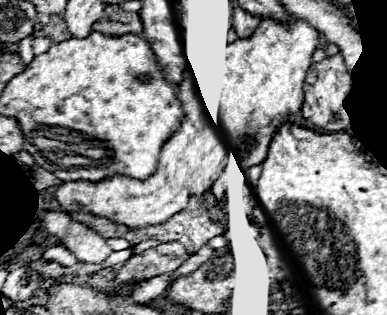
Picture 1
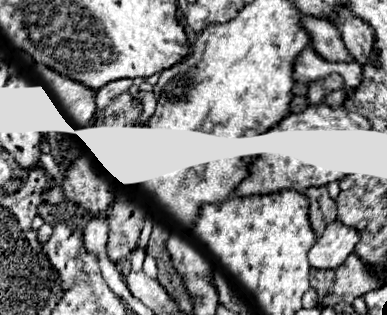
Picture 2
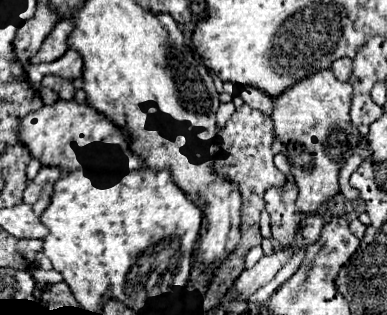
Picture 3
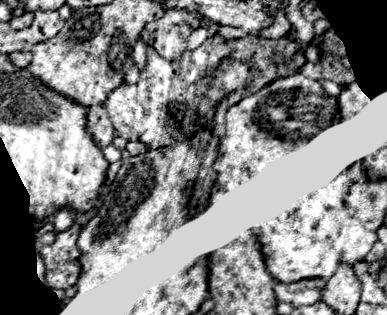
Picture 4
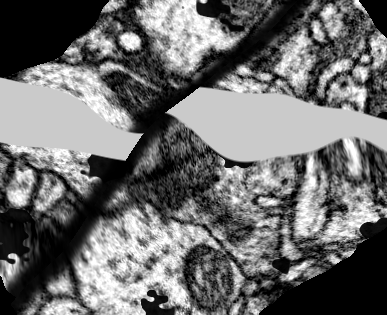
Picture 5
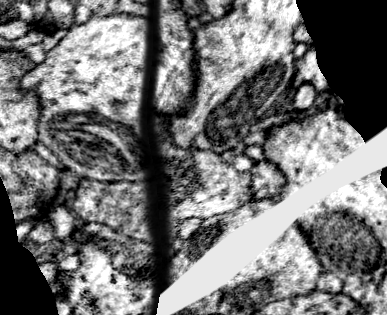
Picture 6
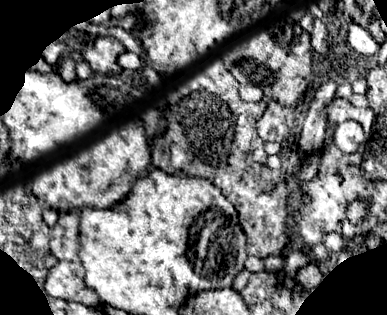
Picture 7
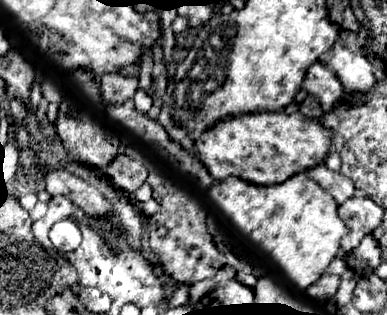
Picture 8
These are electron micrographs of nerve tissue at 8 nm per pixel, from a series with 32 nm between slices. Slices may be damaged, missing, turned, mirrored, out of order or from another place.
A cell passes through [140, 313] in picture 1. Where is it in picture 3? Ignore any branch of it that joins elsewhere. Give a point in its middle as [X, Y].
[310, 296]

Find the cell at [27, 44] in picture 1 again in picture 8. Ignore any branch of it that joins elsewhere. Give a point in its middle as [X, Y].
[324, 288]

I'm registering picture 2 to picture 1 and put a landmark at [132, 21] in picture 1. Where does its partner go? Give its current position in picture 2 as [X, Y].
[318, 195]

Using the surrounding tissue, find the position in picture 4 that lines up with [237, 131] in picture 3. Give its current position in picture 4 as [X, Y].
[146, 128]

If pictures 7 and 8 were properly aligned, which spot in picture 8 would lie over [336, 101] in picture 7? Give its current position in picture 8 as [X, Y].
[57, 200]

